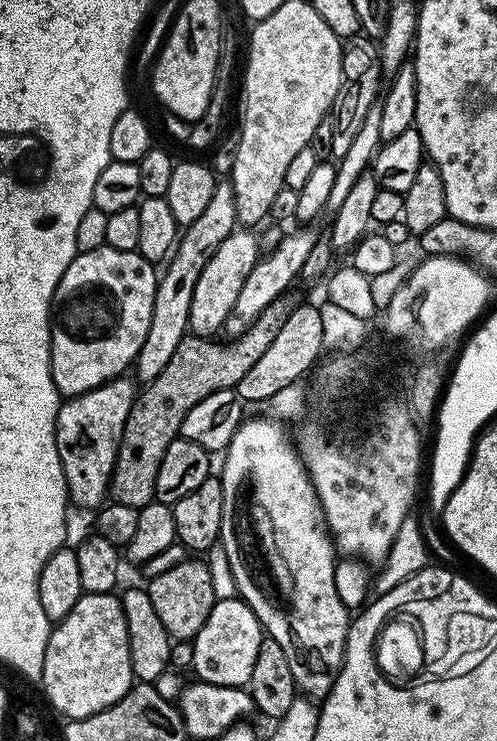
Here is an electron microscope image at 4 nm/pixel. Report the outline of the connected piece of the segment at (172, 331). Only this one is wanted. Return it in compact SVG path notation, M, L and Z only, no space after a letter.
M217 183L214 194L206 206L206 211L199 216L193 224L187 225L179 237L178 243L167 261L168 269L162 272L156 286L154 298L154 314L150 318L150 330L146 334L146 342L142 342L142 350L136 355L134 361L135 379L147 382L158 378L166 362L174 355L178 342L189 331L190 306L194 298L194 286L210 258L222 246L224 239L237 231L238 221L234 210L234 190L231 183Z

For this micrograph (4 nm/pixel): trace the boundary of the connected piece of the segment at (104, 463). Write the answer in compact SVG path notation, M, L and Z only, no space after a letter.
M117 378L81 396L65 399L56 416L56 445L68 483L68 499L80 508L96 510L105 503L126 418L136 401L138 388L131 379Z

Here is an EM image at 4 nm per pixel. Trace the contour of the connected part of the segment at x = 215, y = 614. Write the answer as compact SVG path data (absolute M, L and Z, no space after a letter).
M239 598L217 600L202 630L198 630L192 640L194 662L191 671L196 672L195 679L218 686L244 688L250 682L250 673L254 671L254 662L258 658L258 646L262 646L264 639L266 633L249 604Z

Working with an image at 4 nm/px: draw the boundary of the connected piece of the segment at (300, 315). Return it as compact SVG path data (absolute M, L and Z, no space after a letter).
M298 304L287 316L286 322L278 330L278 335L270 347L258 358L256 365L242 378L236 387L240 399L245 403L253 404L274 396L277 391L290 384L301 381L304 374L321 359L320 354L324 352L322 319L320 309L317 305Z

